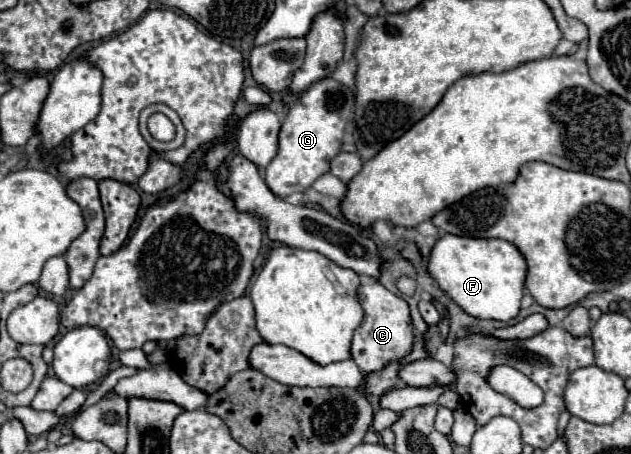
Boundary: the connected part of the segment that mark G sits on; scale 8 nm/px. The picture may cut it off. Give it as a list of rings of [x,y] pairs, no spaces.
[[[332,77],[310,85],[290,107],[278,141],[278,153],[264,169],[264,181],[278,197],[288,197],[294,191],[306,191],[320,175],[328,173],[330,161],[340,153],[346,121],[352,115],[354,93],[350,87]]]

